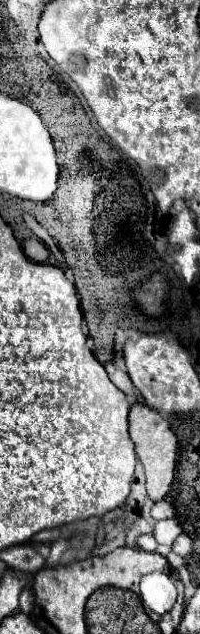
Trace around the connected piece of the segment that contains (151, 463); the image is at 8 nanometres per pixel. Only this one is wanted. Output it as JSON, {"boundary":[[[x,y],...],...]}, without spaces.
{"boundary":[[[141,401],[133,403],[129,409],[129,435],[135,443],[137,457],[141,459],[147,475],[147,495],[151,501],[161,501],[173,483],[175,463],[177,463],[177,437],[169,429],[169,423],[161,417],[157,409],[149,409]]]}

